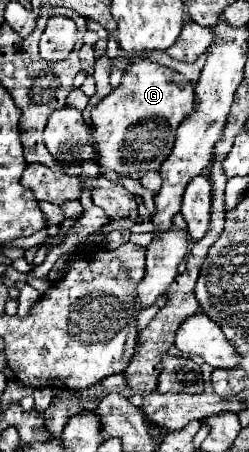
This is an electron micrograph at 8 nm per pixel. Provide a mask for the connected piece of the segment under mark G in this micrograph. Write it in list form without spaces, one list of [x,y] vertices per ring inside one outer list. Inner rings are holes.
[[[152,59],[132,63],[124,71],[120,87],[92,109],[92,145],[100,173],[112,169],[120,175],[140,179],[146,171],[160,169],[172,151],[174,131],[190,113],[192,101],[194,85],[182,73]]]

